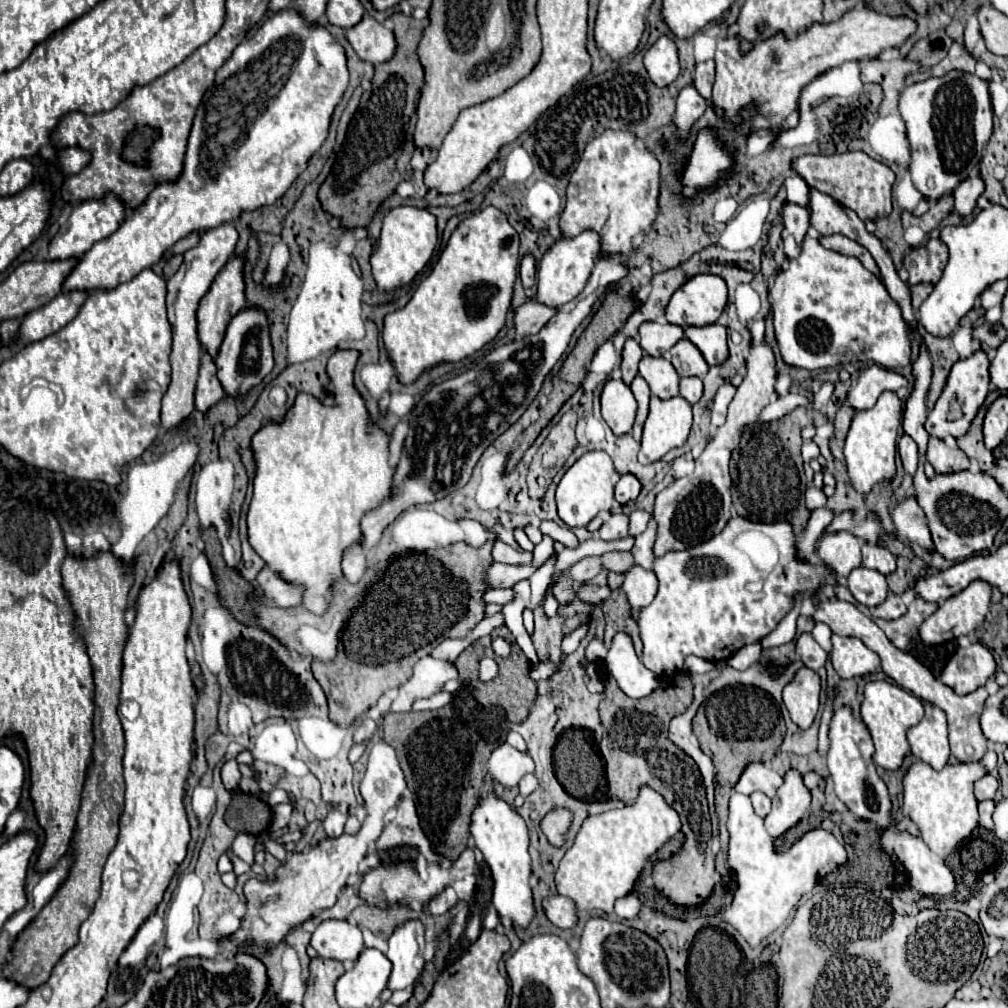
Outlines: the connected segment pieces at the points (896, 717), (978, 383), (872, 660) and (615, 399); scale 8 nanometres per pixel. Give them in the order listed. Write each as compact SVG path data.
M871 681L865 685L865 699L861 703L861 717L865 719L865 725L869 727L875 743L875 763L883 769L897 771L909 751L909 743L905 739L905 733L909 727L917 725L923 719L923 703L915 695L907 693L899 685L887 683L887 681Z
M975 351L971 357L961 359L951 367L947 383L945 383L935 407L929 411L929 417L925 423L927 433L937 439L963 437L969 431L971 421L977 417L981 405L985 403L987 393L989 393L989 359L983 351Z
M833 635L831 661L833 661L835 671L845 679L865 677L879 667L879 655L867 649L855 637Z
M609 379L601 393L601 415L611 427L611 431L621 437L627 435L633 427L637 411L637 401L621 379Z

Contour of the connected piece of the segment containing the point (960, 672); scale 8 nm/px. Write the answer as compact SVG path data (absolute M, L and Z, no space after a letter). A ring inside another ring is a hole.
M973 643L967 649L959 649L949 659L949 663L941 673L941 681L947 687L957 689L955 691L957 695L965 695L967 687L971 687L971 691L983 687L987 679L995 673L995 667L997 663L989 653L989 649L981 643Z

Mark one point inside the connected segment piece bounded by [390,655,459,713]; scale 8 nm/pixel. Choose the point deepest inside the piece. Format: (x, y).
(430, 674)

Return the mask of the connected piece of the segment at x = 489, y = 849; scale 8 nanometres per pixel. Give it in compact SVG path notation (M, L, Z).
M493 793L479 801L471 817L471 835L475 839L475 847L483 853L485 863L491 869L493 877L493 907L501 919L513 923L517 927L527 927L535 917L533 891L529 887L531 877L531 857L529 857L529 833L525 821L501 799Z

